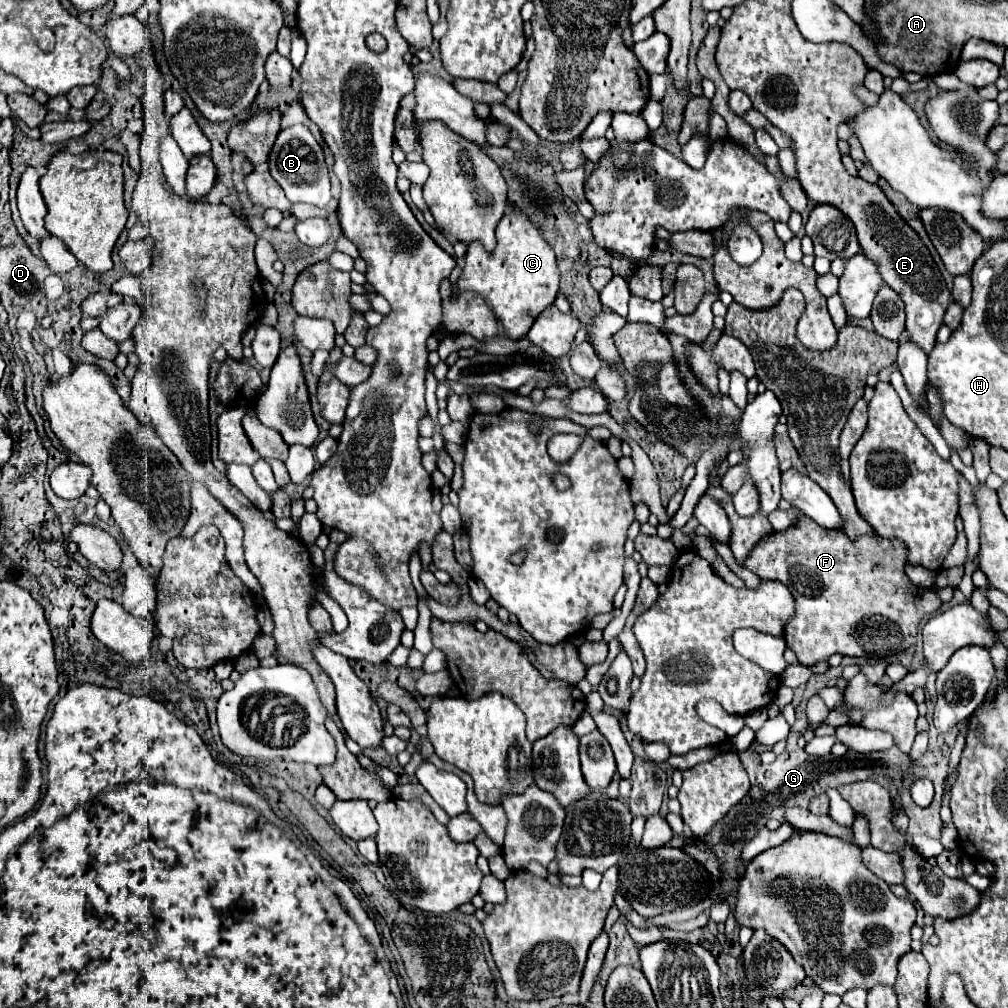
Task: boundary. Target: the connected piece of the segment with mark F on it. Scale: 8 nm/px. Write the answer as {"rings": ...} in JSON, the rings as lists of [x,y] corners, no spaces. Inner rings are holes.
{"rings":[[[799,518],[791,528],[783,532],[771,532],[769,536],[761,538],[759,544],[749,552],[749,556],[739,564],[747,566],[761,580],[779,580],[791,590],[795,598],[795,616],[787,622],[783,638],[787,642],[787,648],[793,650],[797,660],[805,666],[827,660],[835,652],[859,658],[887,658],[913,646],[917,642],[919,622],[935,614],[943,604],[937,596],[937,590],[957,586],[963,578],[963,566],[955,566],[937,574],[935,588],[915,586],[905,574],[905,542],[881,538],[877,534],[847,540],[843,534],[829,534],[829,530],[817,526],[809,518]]]}

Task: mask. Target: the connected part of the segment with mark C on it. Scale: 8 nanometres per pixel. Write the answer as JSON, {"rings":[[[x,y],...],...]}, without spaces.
{"rings":[[[517,210],[507,212],[497,230],[497,248],[487,254],[479,242],[471,242],[463,272],[457,280],[459,292],[475,292],[491,306],[501,332],[511,340],[527,336],[535,318],[555,302],[559,292],[559,270],[553,248],[533,228],[529,218]]]}

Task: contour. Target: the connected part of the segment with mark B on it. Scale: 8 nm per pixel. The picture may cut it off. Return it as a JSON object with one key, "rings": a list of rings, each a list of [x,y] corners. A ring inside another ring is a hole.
{"rings":[[[295,124],[291,128],[281,130],[277,134],[275,146],[273,146],[267,162],[269,162],[271,176],[285,190],[285,196],[291,202],[305,202],[305,204],[313,204],[317,208],[325,208],[329,204],[331,184],[329,184],[329,172],[327,172],[327,164],[325,164],[325,156],[323,156],[319,142],[315,140],[315,136],[309,132],[307,126]],[[307,178],[315,178],[315,180],[307,182]]]}

